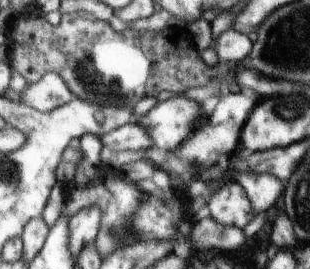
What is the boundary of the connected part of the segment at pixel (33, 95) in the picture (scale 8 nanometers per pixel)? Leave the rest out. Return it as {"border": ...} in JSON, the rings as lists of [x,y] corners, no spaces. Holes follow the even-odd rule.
{"border":[[[46,72],[41,80],[26,86],[19,93],[19,99],[22,103],[33,107],[35,110],[41,109],[46,112],[65,104],[72,97],[74,95],[63,78],[55,72]],[[34,85],[38,85],[38,87],[34,89]]]}

